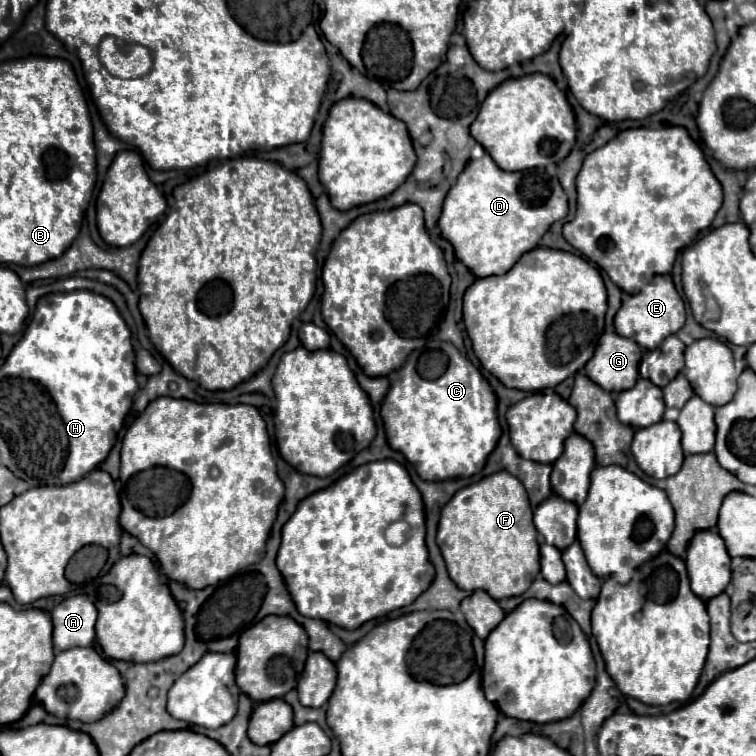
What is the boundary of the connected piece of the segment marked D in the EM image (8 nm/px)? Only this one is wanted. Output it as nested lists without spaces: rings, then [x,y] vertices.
[[[485,153],[481,159],[469,161],[465,171],[449,189],[443,203],[443,213],[439,217],[439,229],[441,235],[453,243],[457,259],[469,267],[475,277],[489,277],[507,273],[519,261],[519,257],[531,251],[547,229],[563,217],[567,217],[567,195],[557,177],[549,177],[543,171],[501,171]]]

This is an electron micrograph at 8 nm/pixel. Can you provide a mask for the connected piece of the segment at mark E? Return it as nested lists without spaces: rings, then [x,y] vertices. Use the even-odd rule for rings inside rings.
[[[671,273],[655,275],[641,293],[625,293],[621,290],[622,303],[615,315],[615,331],[633,339],[643,349],[655,349],[667,335],[673,335],[685,325],[685,303],[673,285]]]

